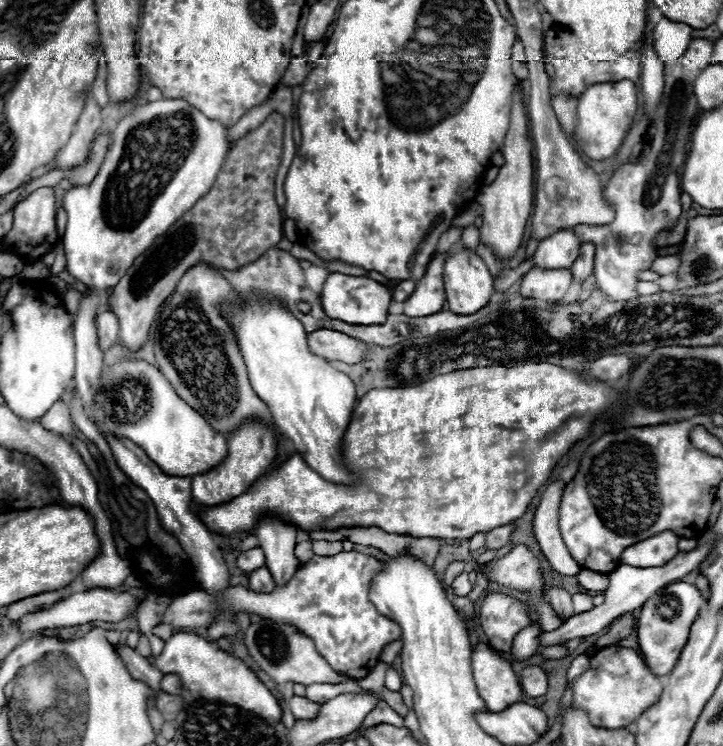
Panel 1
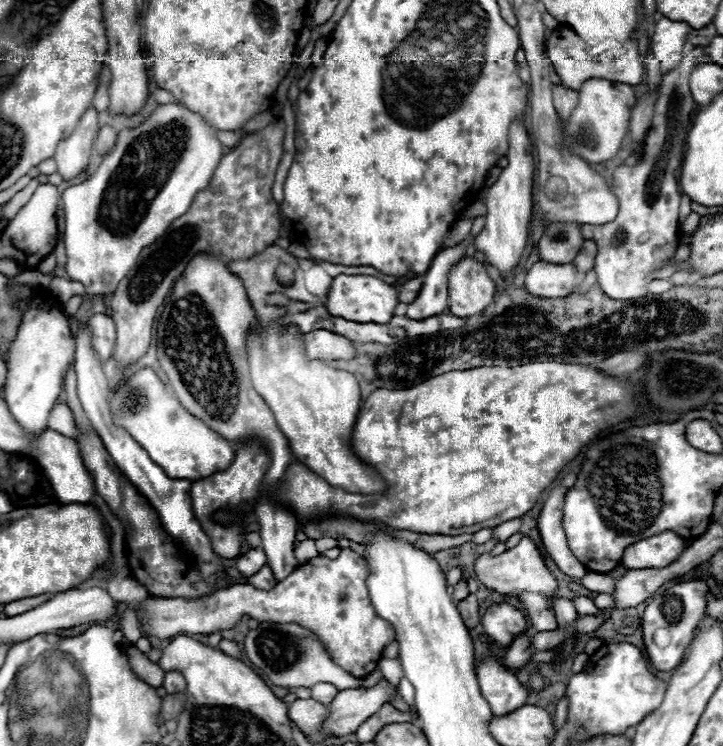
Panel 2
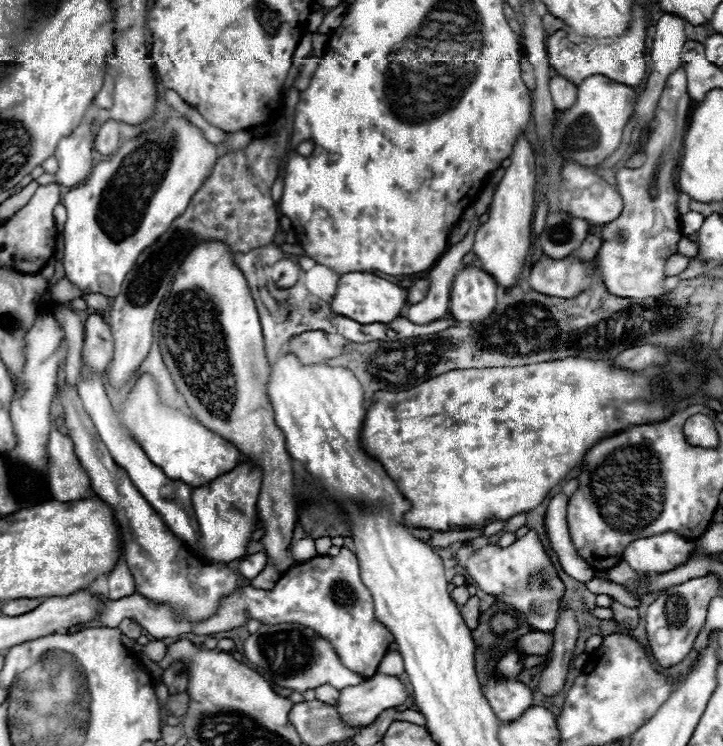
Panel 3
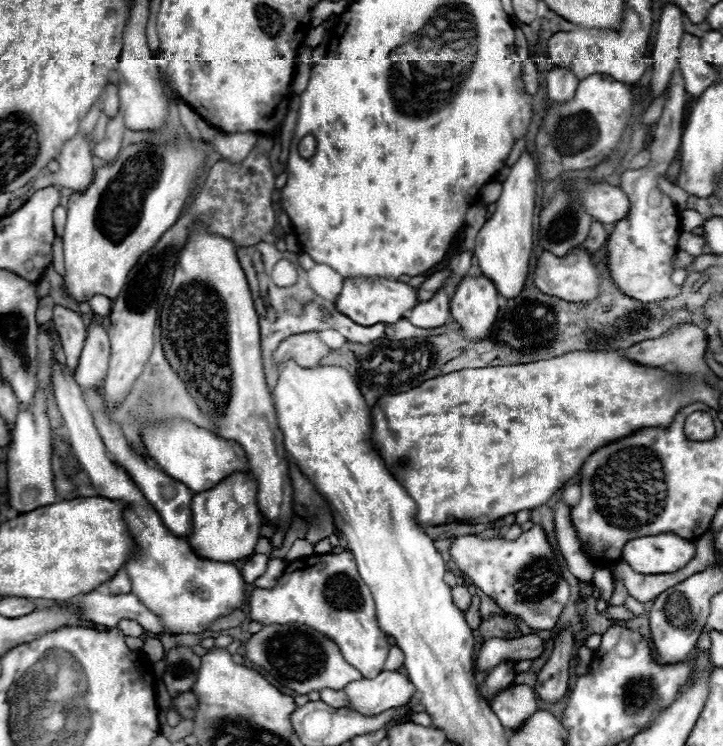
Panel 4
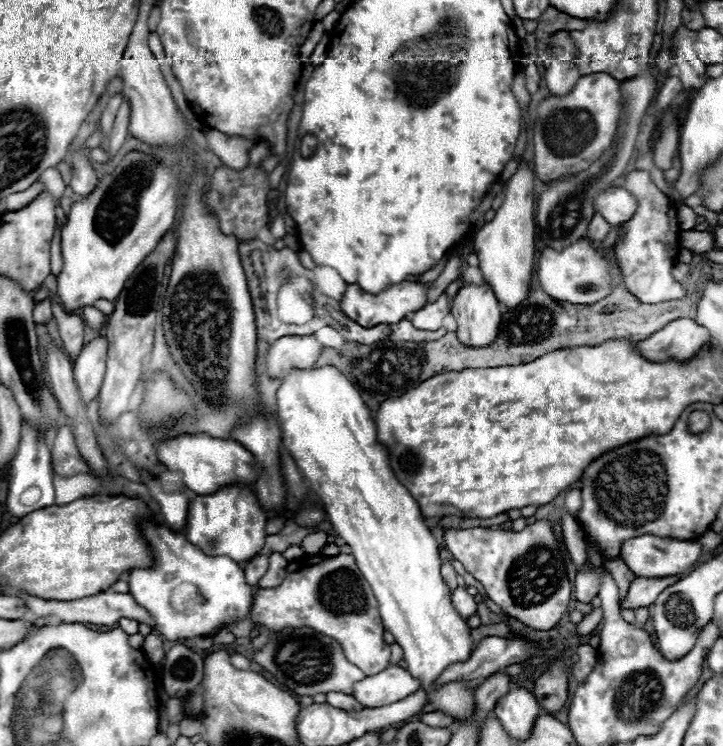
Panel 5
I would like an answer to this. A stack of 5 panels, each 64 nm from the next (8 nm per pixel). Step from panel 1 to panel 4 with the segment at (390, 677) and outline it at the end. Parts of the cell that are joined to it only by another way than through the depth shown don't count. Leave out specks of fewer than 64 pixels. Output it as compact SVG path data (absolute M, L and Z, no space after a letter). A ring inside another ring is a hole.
M392 646L388 652L383 670L397 671L403 666L403 662L404 654L400 652L400 648L398 646Z

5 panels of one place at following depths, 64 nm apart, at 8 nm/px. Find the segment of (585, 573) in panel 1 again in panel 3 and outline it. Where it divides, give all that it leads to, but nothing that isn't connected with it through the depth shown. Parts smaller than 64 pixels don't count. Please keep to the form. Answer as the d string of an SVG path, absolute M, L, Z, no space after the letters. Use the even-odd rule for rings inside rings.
M596 574L586 582L586 588L588 588L592 594L608 594L608 596L616 598L622 606L628 606L628 608L638 608L638 604L640 604L638 600L630 598L620 584L612 582L612 580L602 580L602 578L598 578Z

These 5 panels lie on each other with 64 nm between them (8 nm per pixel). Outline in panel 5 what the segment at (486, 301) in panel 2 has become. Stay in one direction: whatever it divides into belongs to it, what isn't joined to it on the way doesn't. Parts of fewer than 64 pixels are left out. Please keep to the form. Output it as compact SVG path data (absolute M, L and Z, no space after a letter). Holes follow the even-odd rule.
M484 282L480 286L476 284L464 284L458 294L454 296L452 304L450 304L450 312L458 322L458 340L462 344L480 348L486 344L492 344L492 340L496 340L498 334L498 326L500 326L500 304L496 294L492 292L492 288Z

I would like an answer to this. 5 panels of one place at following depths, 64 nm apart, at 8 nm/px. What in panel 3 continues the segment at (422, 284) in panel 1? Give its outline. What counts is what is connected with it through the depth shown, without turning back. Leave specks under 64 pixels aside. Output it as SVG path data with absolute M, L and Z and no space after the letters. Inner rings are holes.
M468 208L464 212L464 218L472 222L466 238L454 246L450 246L438 260L436 264L428 270L428 280L430 288L428 294L422 302L412 304L406 312L406 318L416 324L428 324L432 320L444 318L448 314L448 296L450 296L450 282L464 258L472 250L476 228L478 228L478 216L474 214L474 208Z

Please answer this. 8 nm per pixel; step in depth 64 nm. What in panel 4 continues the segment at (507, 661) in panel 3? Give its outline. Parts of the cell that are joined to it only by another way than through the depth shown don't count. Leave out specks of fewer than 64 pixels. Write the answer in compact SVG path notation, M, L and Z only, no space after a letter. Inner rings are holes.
M502 662L502 664L498 664L498 666L488 674L486 682L480 686L480 694L482 694L486 700L490 700L496 692L508 688L508 686L514 682L514 678L516 678L514 664L516 664L516 662Z

